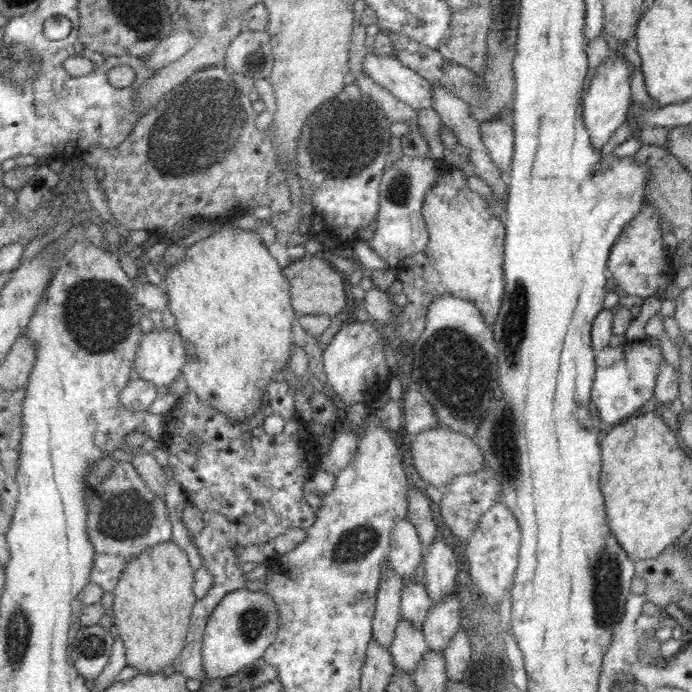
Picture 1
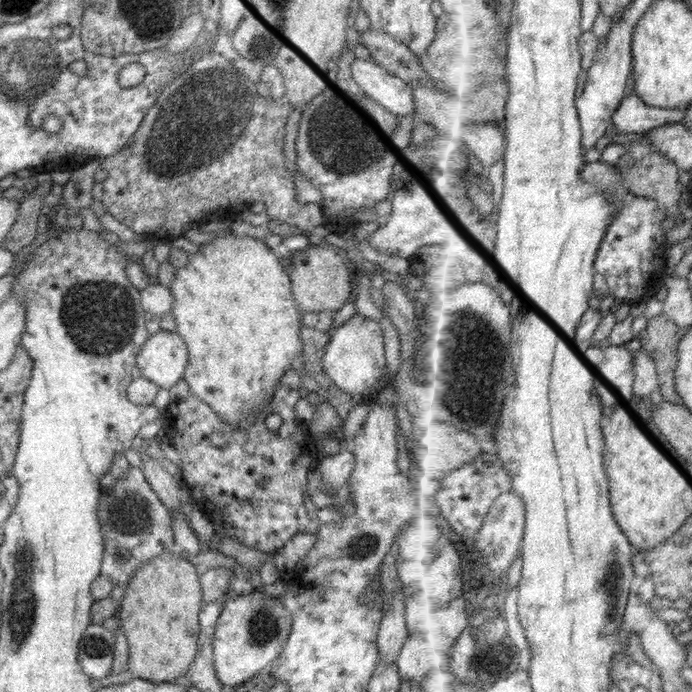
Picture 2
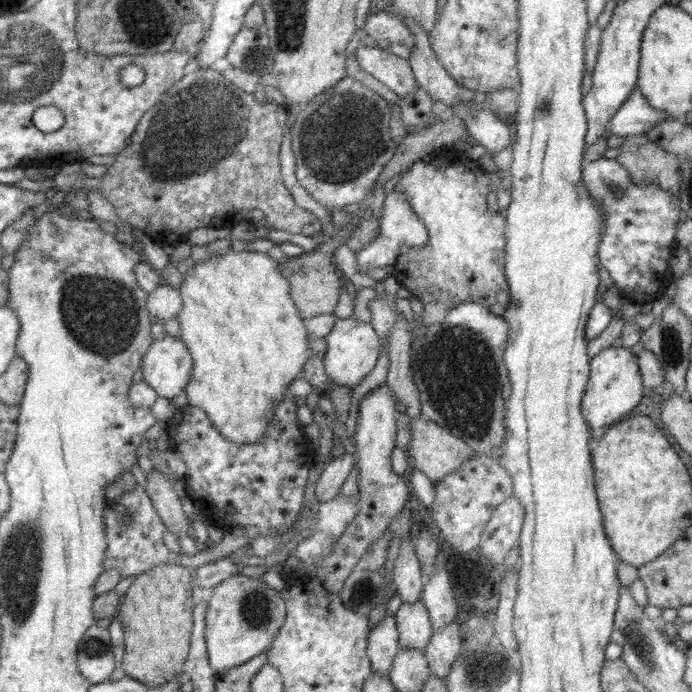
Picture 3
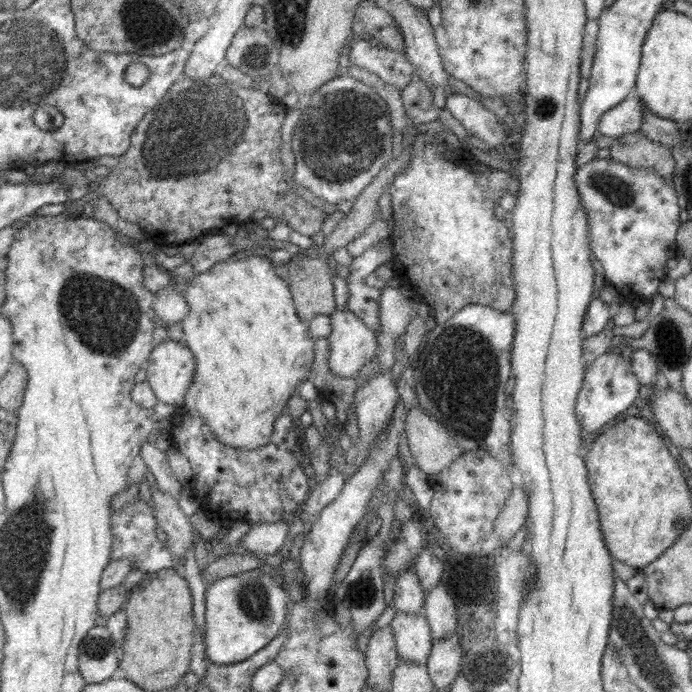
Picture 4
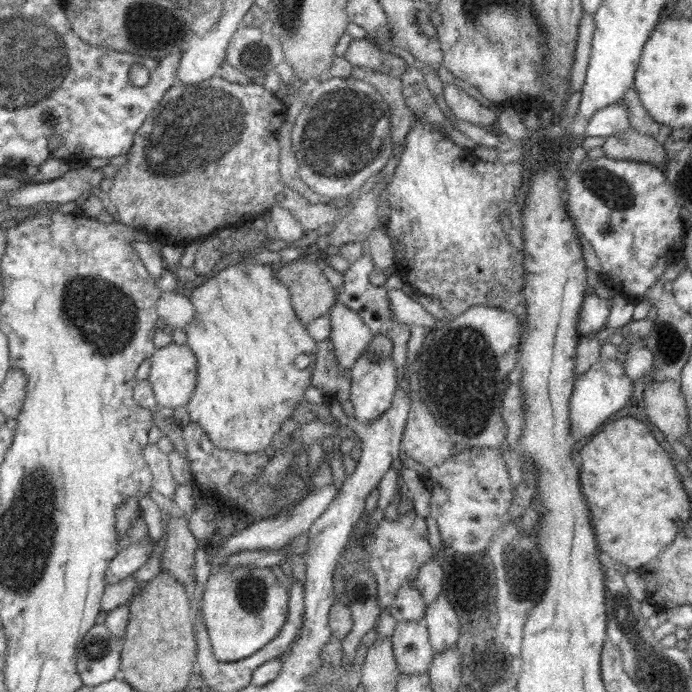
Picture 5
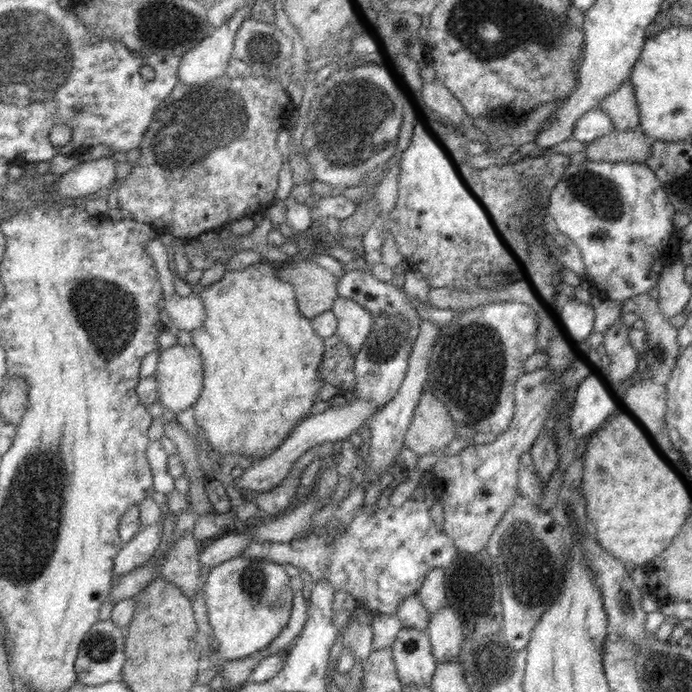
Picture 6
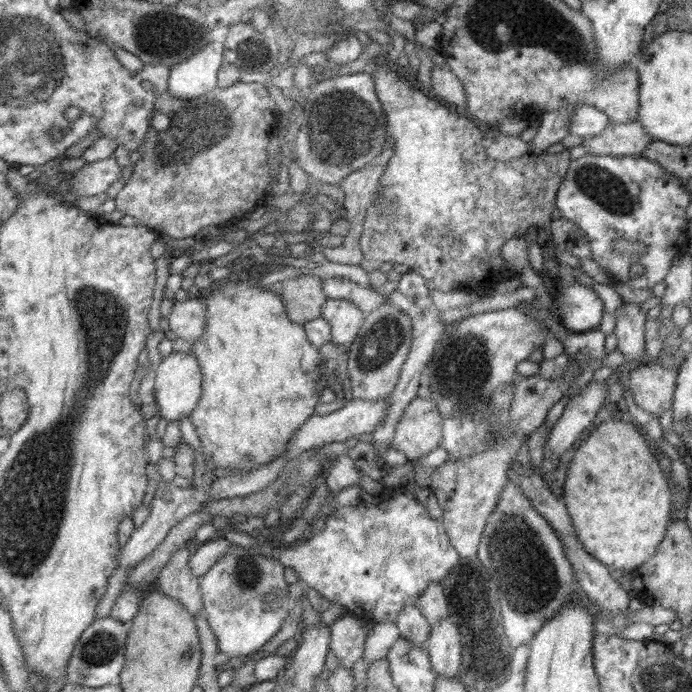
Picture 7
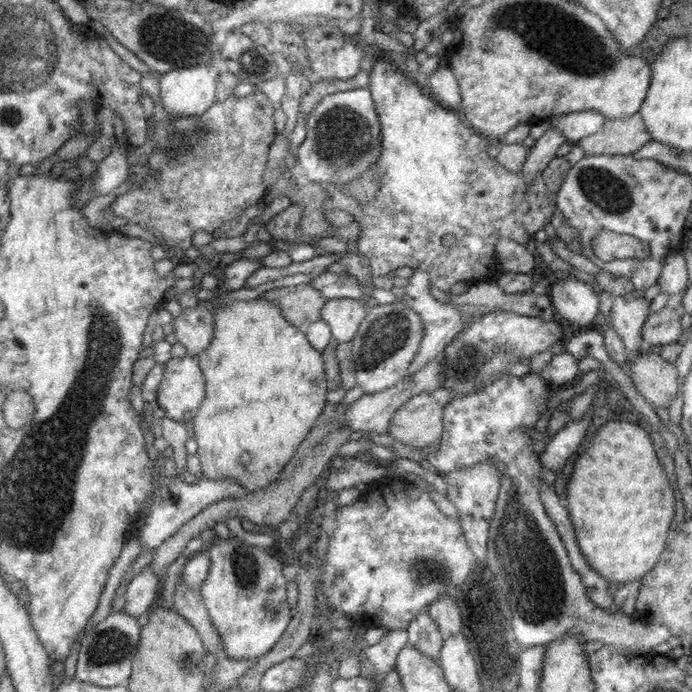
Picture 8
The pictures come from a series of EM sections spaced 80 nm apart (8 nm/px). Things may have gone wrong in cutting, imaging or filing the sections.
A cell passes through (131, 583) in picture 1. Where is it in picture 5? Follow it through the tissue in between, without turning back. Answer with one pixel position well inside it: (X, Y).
(159, 650)

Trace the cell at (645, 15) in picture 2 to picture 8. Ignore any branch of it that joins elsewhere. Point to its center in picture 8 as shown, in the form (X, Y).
(689, 90)

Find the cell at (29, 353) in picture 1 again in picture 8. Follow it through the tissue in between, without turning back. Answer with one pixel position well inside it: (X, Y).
(19, 410)

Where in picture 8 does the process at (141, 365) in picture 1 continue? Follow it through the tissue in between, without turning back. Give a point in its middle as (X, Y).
(182, 390)

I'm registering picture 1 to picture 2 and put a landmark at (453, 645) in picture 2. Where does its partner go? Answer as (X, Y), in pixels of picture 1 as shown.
(448, 657)

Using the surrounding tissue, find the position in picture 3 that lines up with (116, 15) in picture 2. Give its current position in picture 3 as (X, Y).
(111, 15)

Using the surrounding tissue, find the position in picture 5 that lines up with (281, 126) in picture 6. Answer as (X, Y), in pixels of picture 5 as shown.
(273, 132)

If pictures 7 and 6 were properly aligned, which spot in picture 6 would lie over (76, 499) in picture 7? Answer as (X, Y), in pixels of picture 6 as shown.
(78, 498)

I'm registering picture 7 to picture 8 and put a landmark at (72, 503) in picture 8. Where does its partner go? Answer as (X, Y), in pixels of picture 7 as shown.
(64, 511)

